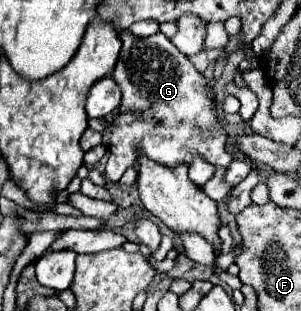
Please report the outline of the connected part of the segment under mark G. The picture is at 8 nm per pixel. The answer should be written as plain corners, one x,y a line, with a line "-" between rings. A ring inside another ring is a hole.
119,32
119,36
121,36
123,46
119,52
119,60
111,72
111,78
121,88
121,114
117,116
117,120
113,122
113,128
111,128
109,160
107,160
107,168
105,168
105,178
111,182
119,182
119,178
123,176
123,172
129,166
137,168
139,166
137,150
143,150
151,160
165,164
165,166
175,166
181,162
189,164
195,156
201,156
215,166
227,168
233,160
233,156
229,154
229,148
227,148
227,132
217,122
213,94
207,88
205,78
195,70
195,66
187,60
187,56
183,56
171,44
171,40
161,32
147,36
147,38
139,38
129,32

